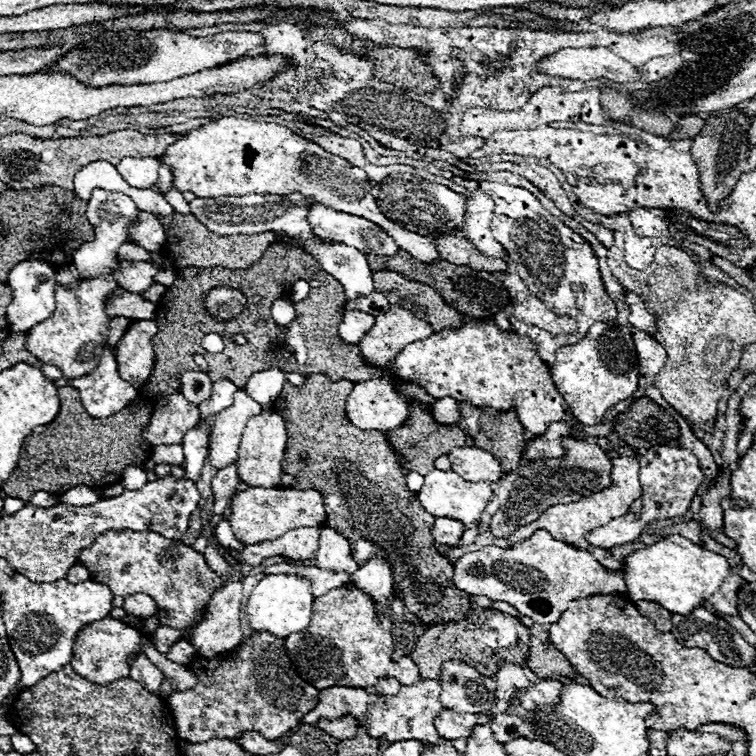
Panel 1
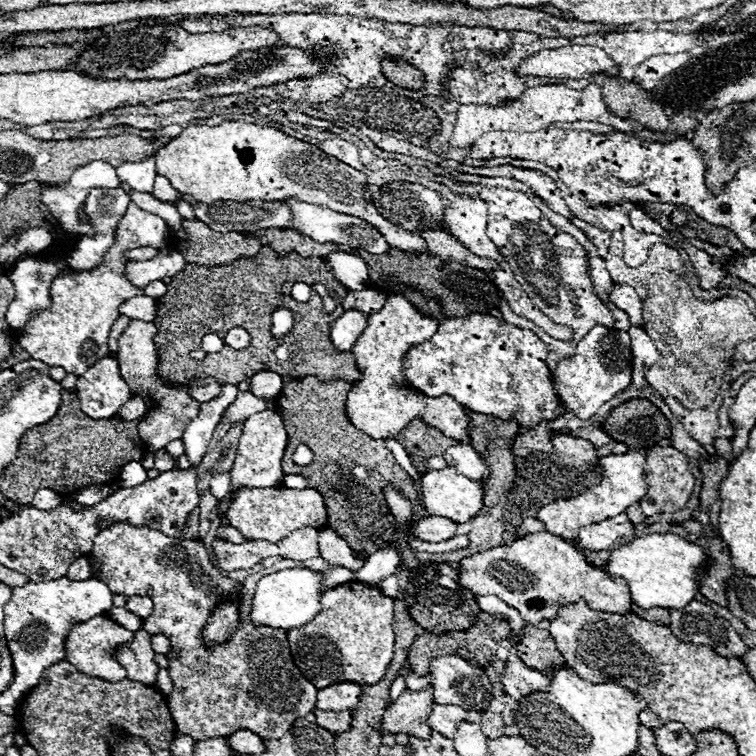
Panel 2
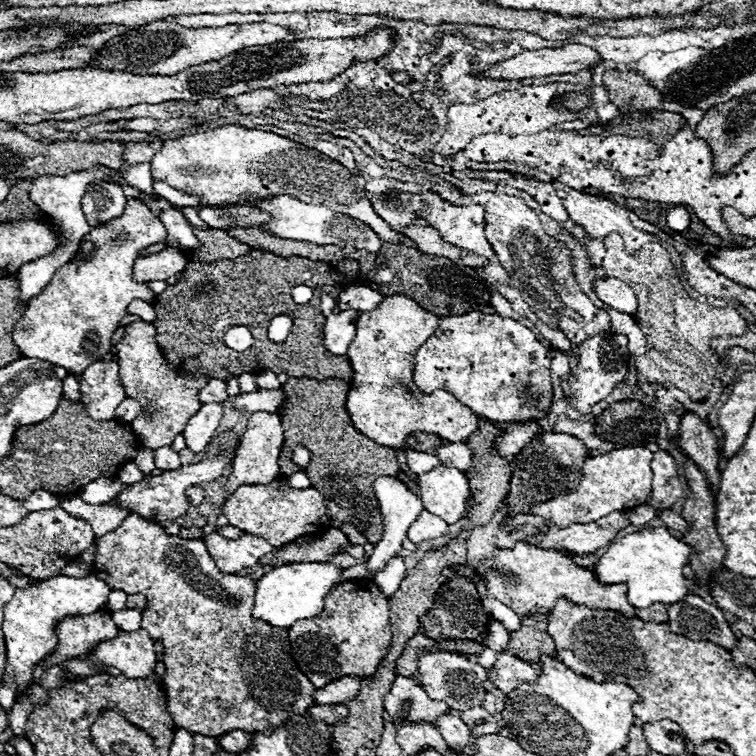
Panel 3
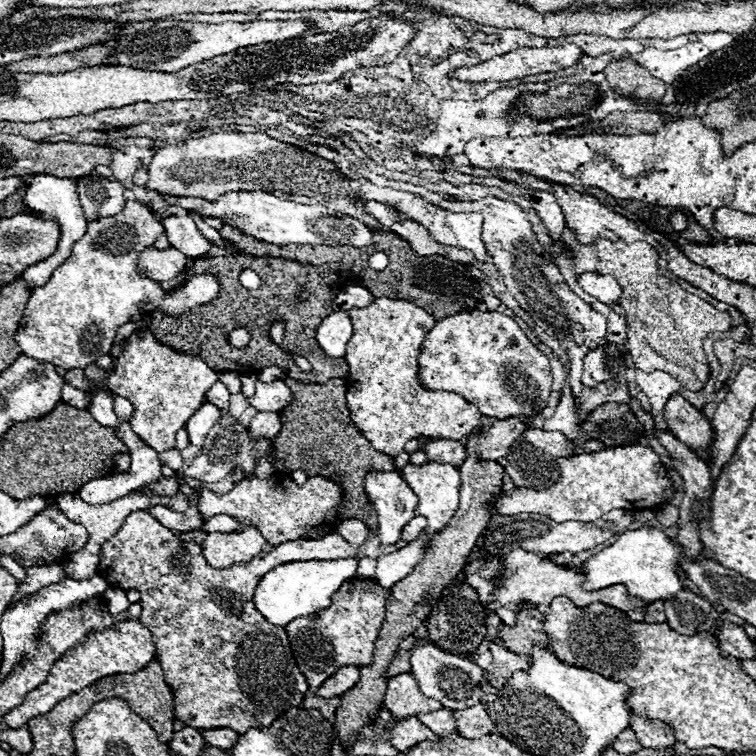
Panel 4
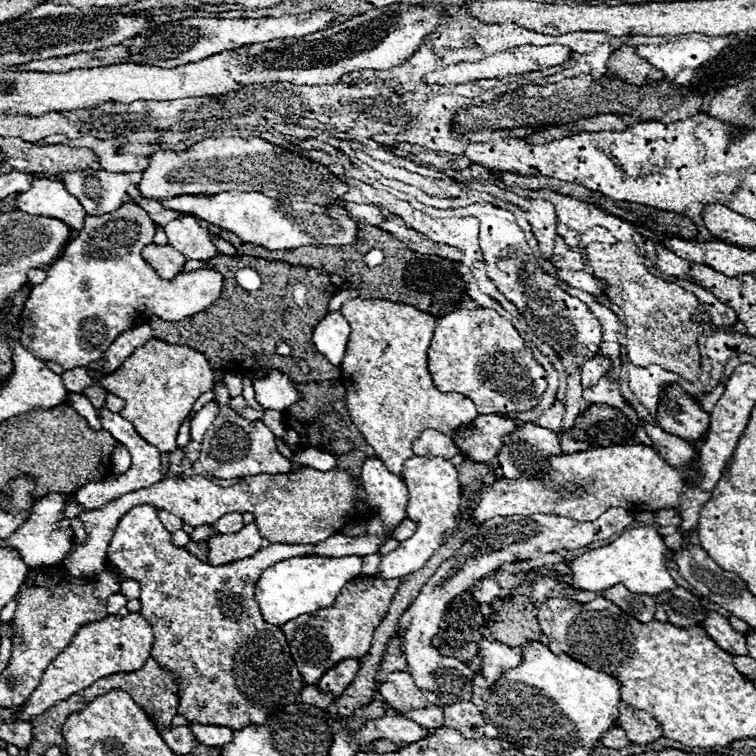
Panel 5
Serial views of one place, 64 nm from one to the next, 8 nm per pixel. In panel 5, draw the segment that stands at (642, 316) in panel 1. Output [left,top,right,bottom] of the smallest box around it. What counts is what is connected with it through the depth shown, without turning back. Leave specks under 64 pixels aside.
[556,268,602,296]

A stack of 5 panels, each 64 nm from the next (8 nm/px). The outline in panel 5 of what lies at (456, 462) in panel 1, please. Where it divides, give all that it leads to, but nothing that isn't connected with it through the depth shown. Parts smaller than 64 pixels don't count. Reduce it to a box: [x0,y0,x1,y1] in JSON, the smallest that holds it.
[412,428,458,460]

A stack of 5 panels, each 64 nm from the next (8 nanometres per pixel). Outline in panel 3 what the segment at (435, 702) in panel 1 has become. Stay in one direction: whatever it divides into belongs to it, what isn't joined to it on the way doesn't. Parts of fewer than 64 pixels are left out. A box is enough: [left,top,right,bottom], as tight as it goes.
[314,676,360,704]

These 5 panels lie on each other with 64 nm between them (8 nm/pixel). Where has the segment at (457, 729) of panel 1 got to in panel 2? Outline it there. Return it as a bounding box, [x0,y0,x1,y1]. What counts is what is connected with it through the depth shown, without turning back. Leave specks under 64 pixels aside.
[428,704,468,738]

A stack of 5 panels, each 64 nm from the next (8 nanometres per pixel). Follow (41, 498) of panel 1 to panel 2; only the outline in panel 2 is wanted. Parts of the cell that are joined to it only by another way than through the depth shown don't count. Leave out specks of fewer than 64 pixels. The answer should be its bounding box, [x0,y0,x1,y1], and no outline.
[30,490,62,508]

